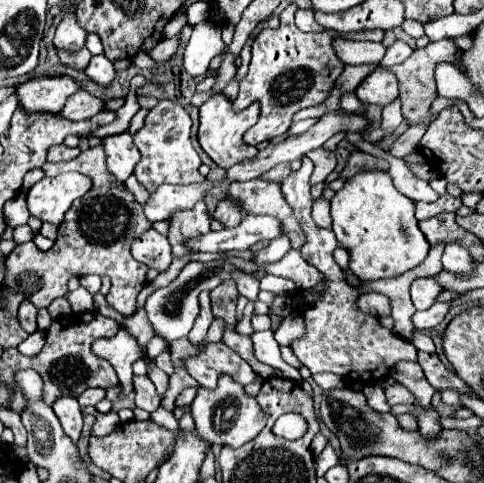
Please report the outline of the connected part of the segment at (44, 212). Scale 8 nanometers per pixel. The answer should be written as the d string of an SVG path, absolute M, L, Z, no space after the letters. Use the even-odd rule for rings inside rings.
M77 172L59 174L55 178L45 176L27 192L27 206L31 208L31 214L43 222L61 224L73 200L81 198L89 190L91 180Z

